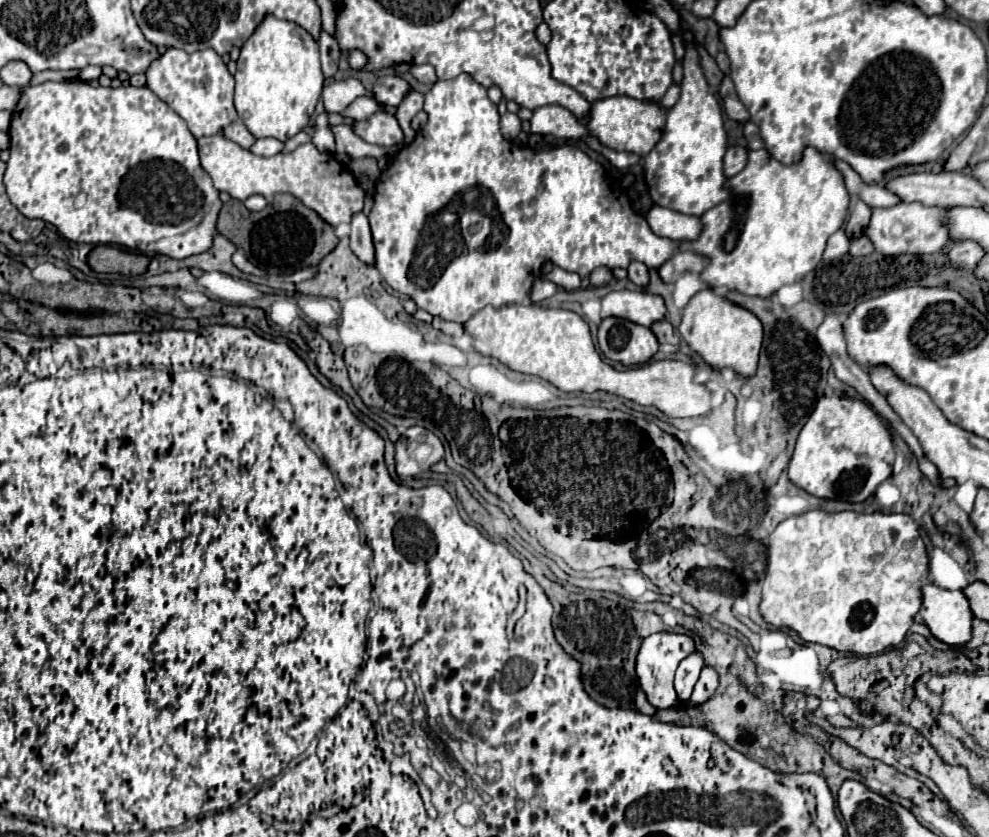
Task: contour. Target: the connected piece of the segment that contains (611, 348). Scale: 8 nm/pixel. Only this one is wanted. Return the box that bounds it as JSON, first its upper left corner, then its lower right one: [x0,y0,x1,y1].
[597,317,659,365]

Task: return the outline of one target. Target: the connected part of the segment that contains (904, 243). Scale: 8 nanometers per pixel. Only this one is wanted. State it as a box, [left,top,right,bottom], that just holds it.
[867,203,953,255]

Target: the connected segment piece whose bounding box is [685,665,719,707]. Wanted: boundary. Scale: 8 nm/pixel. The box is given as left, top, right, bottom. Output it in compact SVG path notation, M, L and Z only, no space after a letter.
M705 665L701 669L701 677L699 677L695 689L693 689L693 697L689 697L685 701L685 705L687 707L699 707L699 705L703 705L705 701L709 701L715 695L717 687L719 687L719 673L713 667Z

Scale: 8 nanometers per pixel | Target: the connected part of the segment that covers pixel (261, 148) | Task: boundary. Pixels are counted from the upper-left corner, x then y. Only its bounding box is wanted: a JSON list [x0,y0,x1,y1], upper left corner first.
[251,137,285,157]

